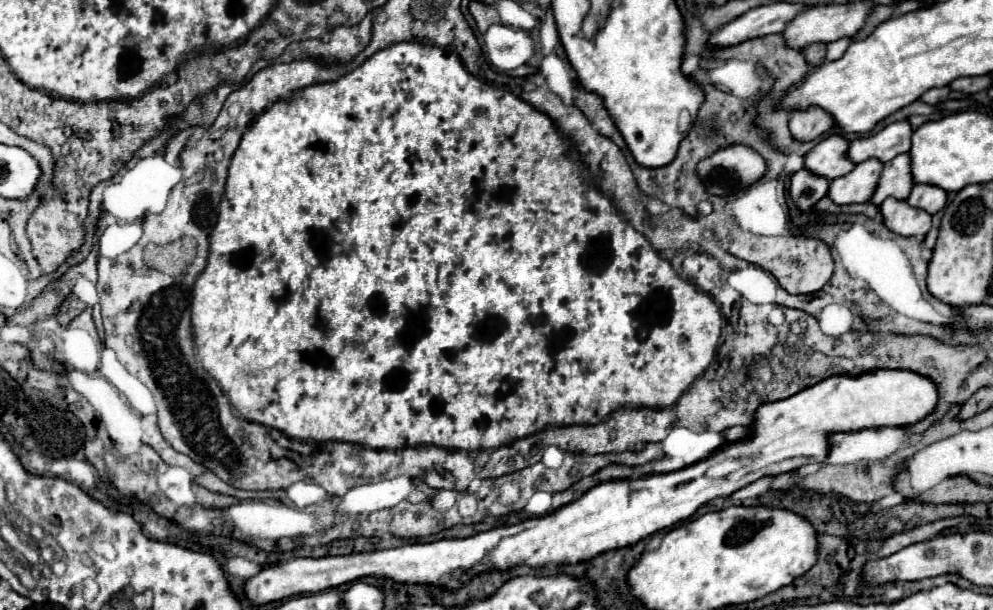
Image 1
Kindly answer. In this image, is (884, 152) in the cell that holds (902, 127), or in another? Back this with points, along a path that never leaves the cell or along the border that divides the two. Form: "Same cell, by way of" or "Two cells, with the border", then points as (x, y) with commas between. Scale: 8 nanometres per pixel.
Same cell, by way of (882, 150)

